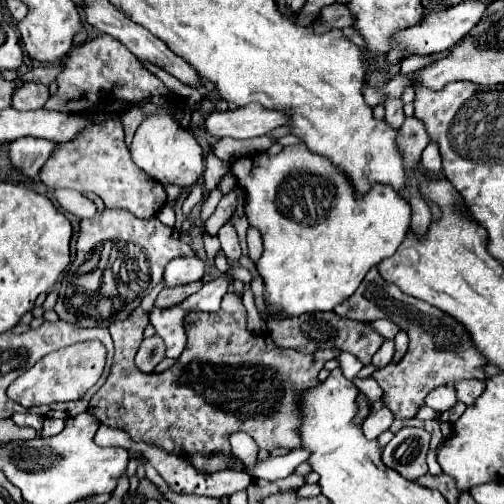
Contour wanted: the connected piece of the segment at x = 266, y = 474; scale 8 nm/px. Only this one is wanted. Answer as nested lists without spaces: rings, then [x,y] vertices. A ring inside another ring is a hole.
[[[291,450],[287,456],[281,458],[267,458],[265,462],[257,462],[257,466],[253,468],[245,467],[244,472],[247,472],[254,479],[263,480],[281,480],[293,474],[293,470],[305,462],[309,456],[307,450]]]

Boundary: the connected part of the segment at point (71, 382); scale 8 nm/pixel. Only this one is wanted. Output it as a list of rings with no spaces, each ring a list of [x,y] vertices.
[[[99,340],[79,342],[79,344],[73,344],[73,346],[67,346],[67,348],[61,348],[57,352],[43,356],[31,370],[27,370],[23,376],[19,376],[9,386],[7,394],[9,394],[11,400],[19,402],[25,408],[83,398],[85,392],[91,386],[95,386],[95,382],[101,378],[101,374],[105,370],[105,358],[107,358],[107,350]]]

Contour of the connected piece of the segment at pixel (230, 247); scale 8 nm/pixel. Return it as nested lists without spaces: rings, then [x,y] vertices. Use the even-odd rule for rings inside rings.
[[[225,222],[217,234],[217,238],[221,240],[221,248],[223,252],[227,254],[229,260],[233,262],[239,262],[243,252],[241,252],[241,246],[239,246],[239,238],[237,238],[237,230],[233,226],[233,222]]]

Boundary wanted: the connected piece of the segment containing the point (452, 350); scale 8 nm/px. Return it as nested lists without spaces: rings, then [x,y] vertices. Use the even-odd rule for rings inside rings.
[[[371,268],[359,288],[333,311],[343,318],[351,318],[357,322],[389,318],[403,332],[407,332],[409,350],[405,358],[399,364],[387,366],[385,370],[375,370],[371,376],[383,388],[383,402],[397,418],[413,418],[425,396],[437,386],[453,384],[461,378],[485,380],[483,366],[487,364],[487,360],[473,346],[469,332],[439,308],[403,294],[395,284],[389,284],[383,276],[379,276],[377,268]]]

